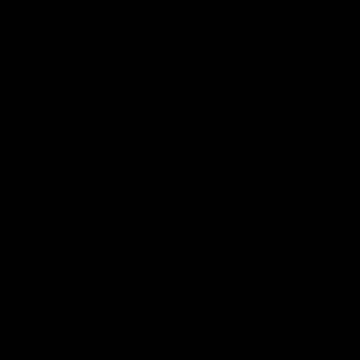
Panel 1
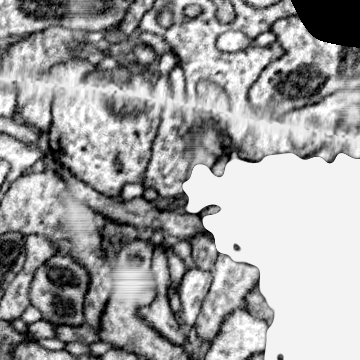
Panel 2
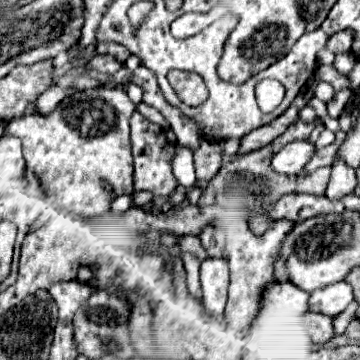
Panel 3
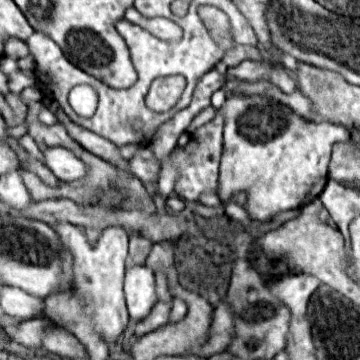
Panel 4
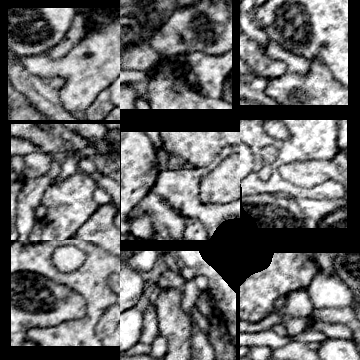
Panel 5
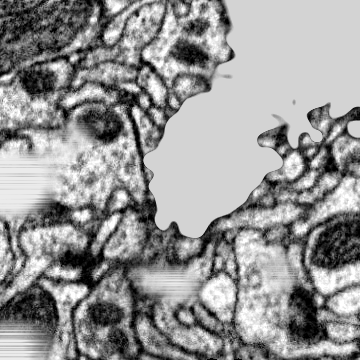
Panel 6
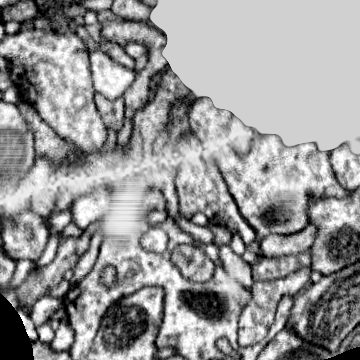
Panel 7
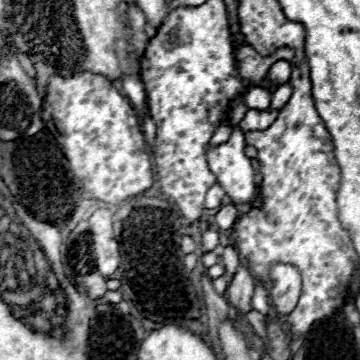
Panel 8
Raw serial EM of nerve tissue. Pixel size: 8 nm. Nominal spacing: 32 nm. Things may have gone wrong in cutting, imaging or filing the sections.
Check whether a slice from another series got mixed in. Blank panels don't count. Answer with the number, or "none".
8

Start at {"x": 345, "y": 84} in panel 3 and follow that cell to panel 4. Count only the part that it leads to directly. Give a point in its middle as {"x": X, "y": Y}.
{"x": 17, "y": 82}

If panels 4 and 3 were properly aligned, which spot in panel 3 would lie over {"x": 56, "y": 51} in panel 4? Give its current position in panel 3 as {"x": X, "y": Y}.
{"x": 297, "y": 46}

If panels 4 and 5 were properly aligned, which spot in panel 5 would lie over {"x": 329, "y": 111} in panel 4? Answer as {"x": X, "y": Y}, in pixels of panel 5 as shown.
{"x": 325, "y": 86}

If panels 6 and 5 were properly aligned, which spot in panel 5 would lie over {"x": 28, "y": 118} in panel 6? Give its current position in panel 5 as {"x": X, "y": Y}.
{"x": 332, "y": 83}

